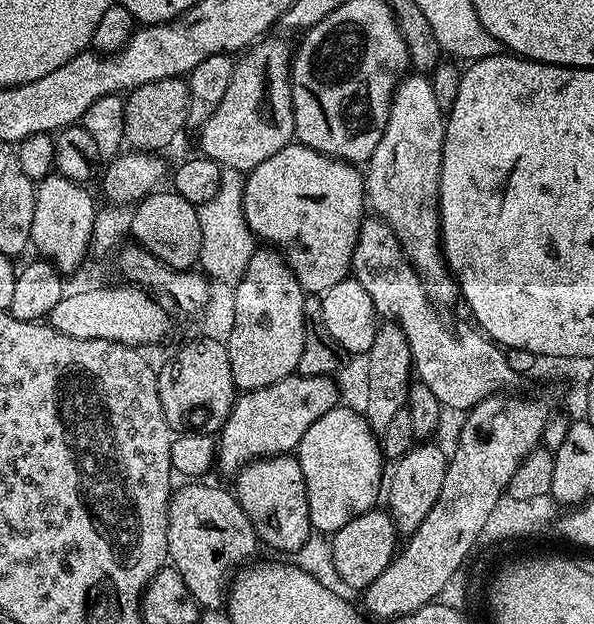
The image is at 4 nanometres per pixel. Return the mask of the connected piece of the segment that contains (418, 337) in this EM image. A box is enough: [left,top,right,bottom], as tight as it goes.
[350,216,520,412]

